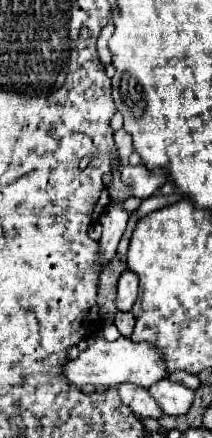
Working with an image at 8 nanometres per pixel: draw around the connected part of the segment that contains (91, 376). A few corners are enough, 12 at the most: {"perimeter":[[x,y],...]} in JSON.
{"perimeter":[[88,338],[62,374],[78,390],[122,382],[148,388],[166,376],[148,342]]}

